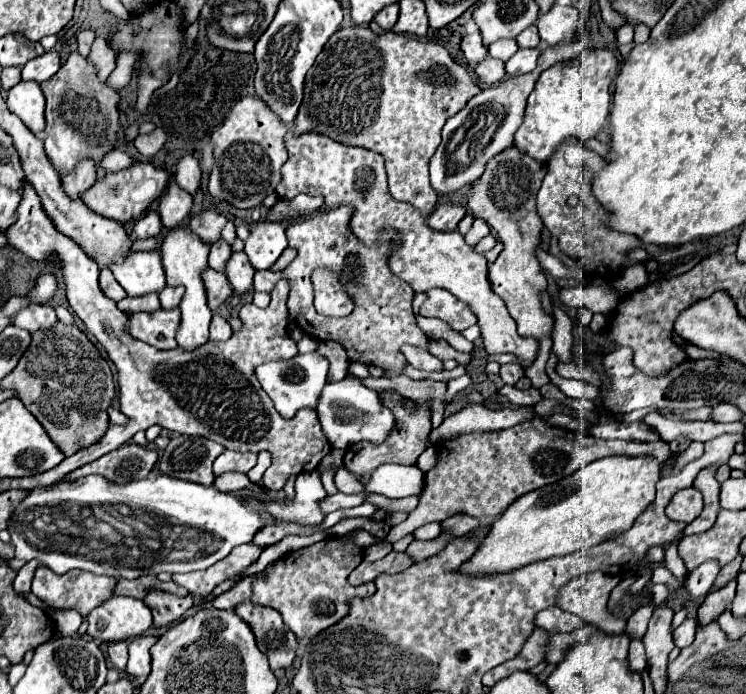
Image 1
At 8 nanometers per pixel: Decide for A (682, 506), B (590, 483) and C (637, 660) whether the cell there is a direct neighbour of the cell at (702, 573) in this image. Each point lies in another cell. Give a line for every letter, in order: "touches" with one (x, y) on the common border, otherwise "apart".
A: apart
B: apart
C: apart

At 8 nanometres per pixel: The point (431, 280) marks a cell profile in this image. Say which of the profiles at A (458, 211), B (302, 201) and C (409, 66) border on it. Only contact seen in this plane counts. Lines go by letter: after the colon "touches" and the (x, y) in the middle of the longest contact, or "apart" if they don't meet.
A: touches (436, 229)
B: touches (306, 194)
C: touches (372, 150)

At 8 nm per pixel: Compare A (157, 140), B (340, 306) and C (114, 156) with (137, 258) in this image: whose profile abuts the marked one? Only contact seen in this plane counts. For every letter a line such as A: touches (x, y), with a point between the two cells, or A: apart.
A: apart
B: apart
C: apart

